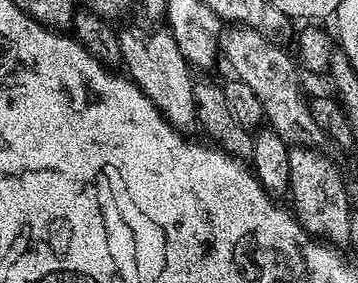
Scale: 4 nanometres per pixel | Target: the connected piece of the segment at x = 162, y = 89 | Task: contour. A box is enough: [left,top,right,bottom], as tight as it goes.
[119,28,197,132]

